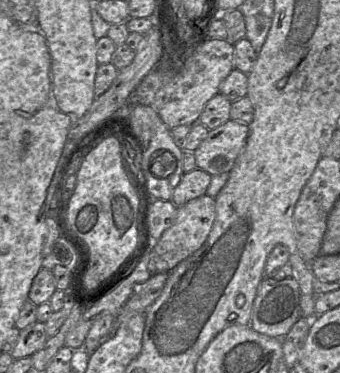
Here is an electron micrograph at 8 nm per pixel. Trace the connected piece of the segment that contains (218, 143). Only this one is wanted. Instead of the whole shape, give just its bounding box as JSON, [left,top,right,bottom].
[193,120,248,176]

